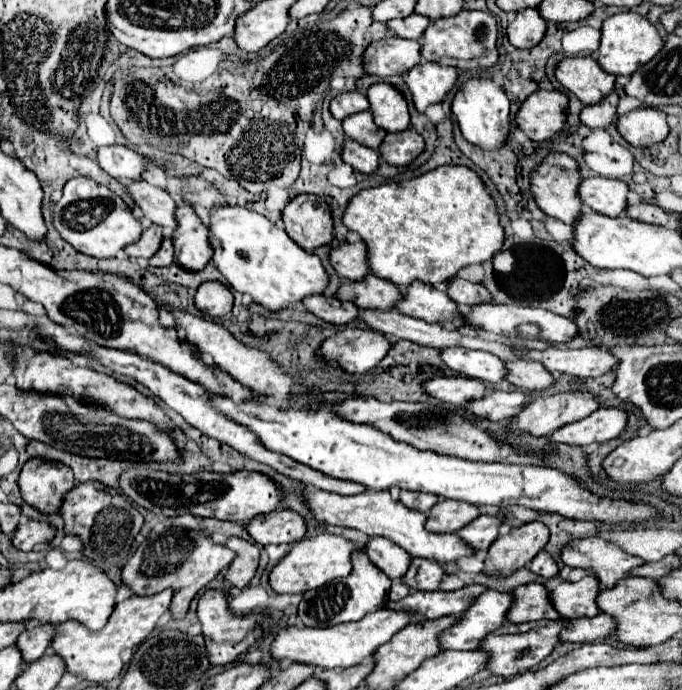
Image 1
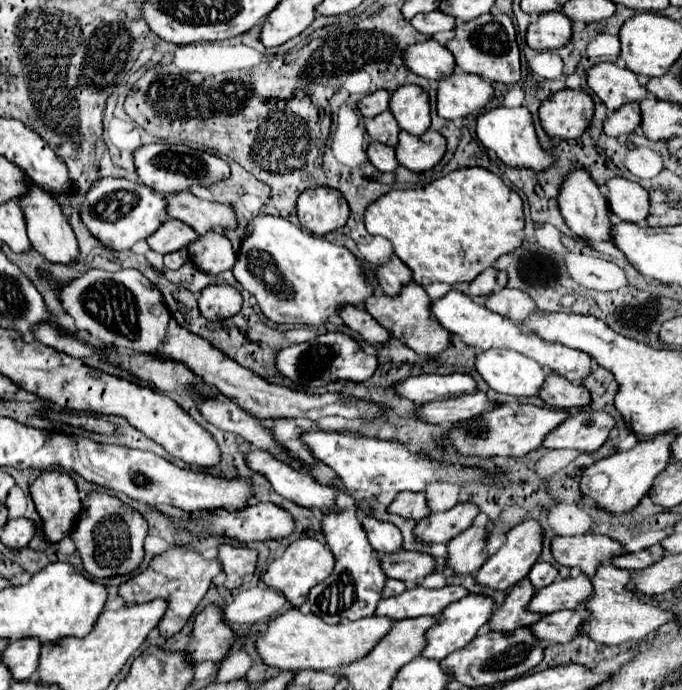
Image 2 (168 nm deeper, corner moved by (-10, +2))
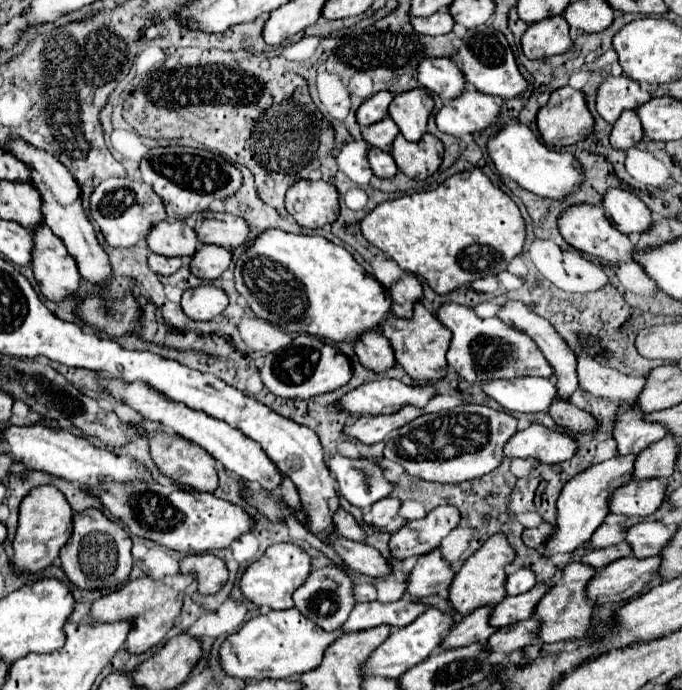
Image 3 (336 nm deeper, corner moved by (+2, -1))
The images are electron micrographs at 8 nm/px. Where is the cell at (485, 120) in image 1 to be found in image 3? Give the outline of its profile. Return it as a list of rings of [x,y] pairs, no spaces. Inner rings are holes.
[[[508,122],[494,136],[490,136],[488,156],[494,162],[500,178],[510,178],[518,182],[522,188],[544,198],[564,198],[580,184],[582,178],[582,170],[576,164],[574,156],[570,156],[568,152],[550,150],[522,122]]]

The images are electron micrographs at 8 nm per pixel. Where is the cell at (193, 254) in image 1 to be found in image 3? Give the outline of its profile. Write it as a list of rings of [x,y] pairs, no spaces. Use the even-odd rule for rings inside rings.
[[[204,244],[192,256],[190,272],[202,280],[214,280],[230,266],[230,260],[232,260],[230,250],[214,244]]]

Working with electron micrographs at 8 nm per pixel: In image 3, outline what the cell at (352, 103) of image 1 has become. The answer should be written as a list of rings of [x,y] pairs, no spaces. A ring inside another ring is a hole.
[[[376,92],[368,100],[364,100],[356,112],[358,124],[364,128],[364,126],[370,126],[370,124],[382,120],[388,114],[390,102],[392,102],[392,94],[388,94],[388,92]]]

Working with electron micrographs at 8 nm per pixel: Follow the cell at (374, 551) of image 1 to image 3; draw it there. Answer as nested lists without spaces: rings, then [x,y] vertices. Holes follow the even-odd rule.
[[[338,510],[336,512],[336,528],[338,532],[348,538],[348,540],[354,540],[354,542],[364,542],[366,540],[366,532],[364,528],[354,520],[352,514],[348,514],[346,510]]]

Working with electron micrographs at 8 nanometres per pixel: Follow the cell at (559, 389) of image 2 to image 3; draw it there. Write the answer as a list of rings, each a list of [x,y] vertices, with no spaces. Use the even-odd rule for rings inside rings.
[[[556,398],[550,408],[548,414],[552,416],[552,420],[560,426],[566,426],[570,430],[578,430],[578,432],[586,432],[586,430],[594,430],[598,426],[598,422],[592,418],[592,414],[580,410],[578,406],[574,406],[570,400],[564,398]]]

